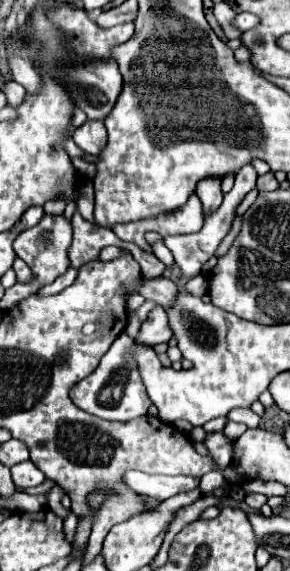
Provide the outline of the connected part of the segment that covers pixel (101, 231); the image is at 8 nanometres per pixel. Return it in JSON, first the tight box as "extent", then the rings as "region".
{"extent":[68,210,126,268],"region":[[[78,210],[72,216],[72,226],[74,226],[74,238],[68,248],[68,260],[72,268],[80,268],[84,262],[96,260],[98,252],[104,246],[110,246],[110,244],[126,246],[126,242],[122,242],[112,230],[90,224],[80,216]]]}

